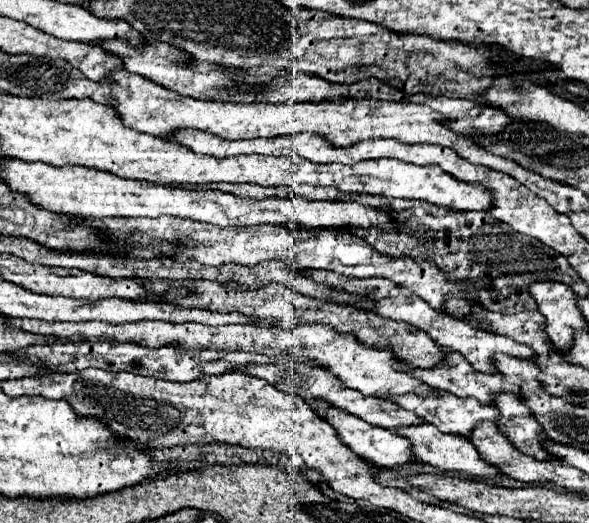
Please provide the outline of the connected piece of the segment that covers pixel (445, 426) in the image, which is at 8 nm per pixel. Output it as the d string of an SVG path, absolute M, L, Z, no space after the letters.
M434 390L434 396L406 394L406 396L400 396L396 404L410 410L410 412L416 412L424 422L434 424L444 434L460 434L460 436L466 436L466 438L470 438L472 428L476 426L476 422L482 422L482 420L494 422L498 418L498 408L496 406L478 404L478 400L462 400L462 398L458 398L450 392L442 392L442 390Z

